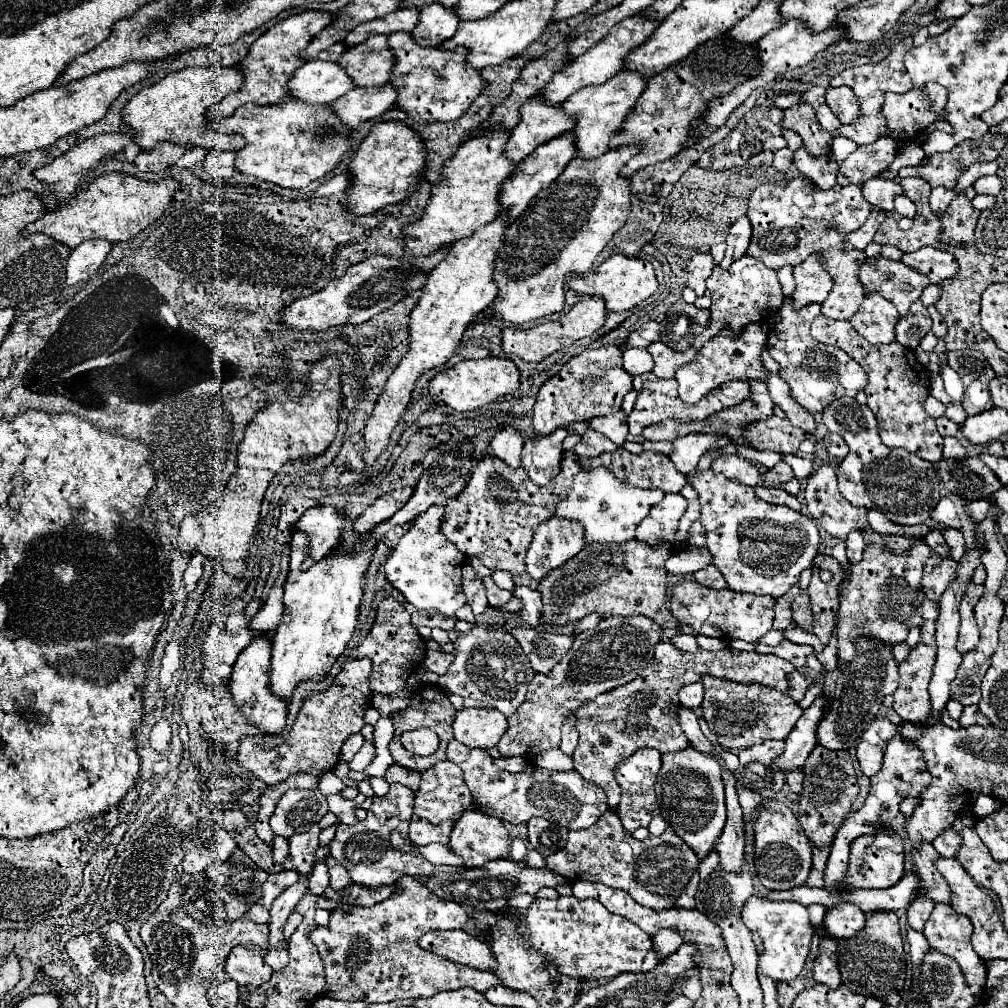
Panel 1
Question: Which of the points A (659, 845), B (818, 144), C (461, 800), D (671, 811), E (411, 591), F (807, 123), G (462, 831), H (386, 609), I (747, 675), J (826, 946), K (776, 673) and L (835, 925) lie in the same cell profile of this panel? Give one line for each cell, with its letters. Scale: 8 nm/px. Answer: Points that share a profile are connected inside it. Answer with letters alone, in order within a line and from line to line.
A
B F
C
D
E
G
H
I K
J
L

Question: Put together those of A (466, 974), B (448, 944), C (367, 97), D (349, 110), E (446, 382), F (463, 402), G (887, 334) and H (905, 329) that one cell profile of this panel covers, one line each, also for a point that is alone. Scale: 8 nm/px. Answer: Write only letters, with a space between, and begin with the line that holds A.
A
B
C D
E F
G
H

